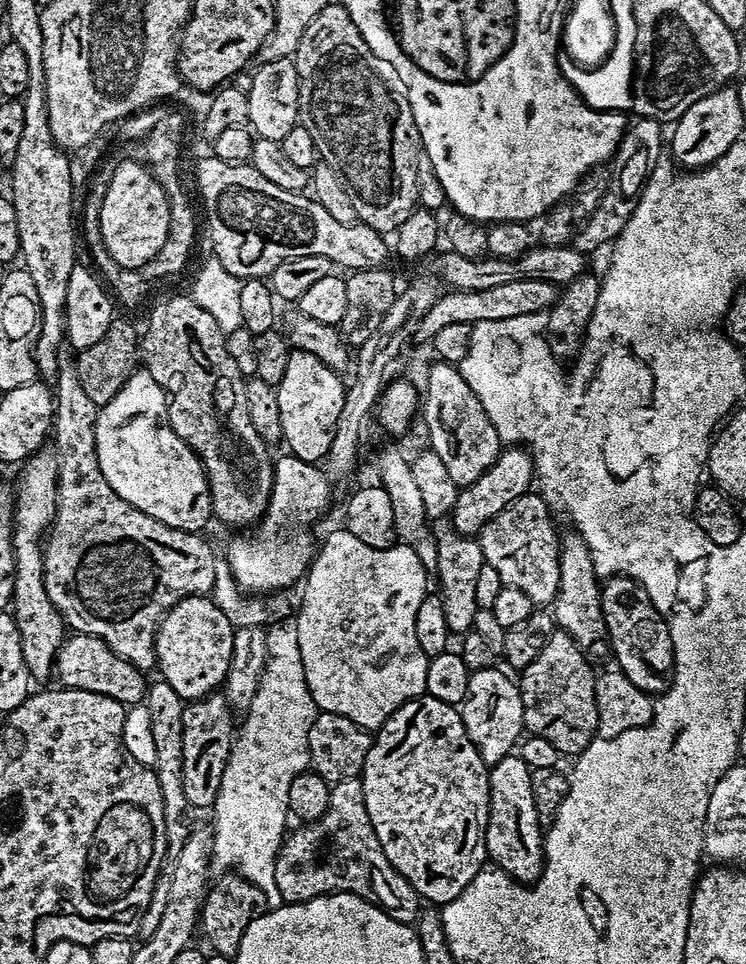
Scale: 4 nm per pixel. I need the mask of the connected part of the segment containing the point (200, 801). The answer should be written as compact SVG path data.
M209 694L200 700L185 703L182 714L182 782L186 790L186 802L193 809L211 809L222 786L222 774L226 770L228 756L234 739L234 713L222 694Z

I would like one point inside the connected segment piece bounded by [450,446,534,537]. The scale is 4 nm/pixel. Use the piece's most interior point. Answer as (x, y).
(512, 474)

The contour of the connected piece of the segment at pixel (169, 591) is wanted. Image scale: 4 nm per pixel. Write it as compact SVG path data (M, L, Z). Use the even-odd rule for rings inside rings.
M61 346L58 354L58 374L54 381L54 438L56 434L56 513L52 526L42 540L44 549L44 585L67 627L85 636L102 638L119 656L126 658L141 670L155 669L156 629L160 617L186 596L202 596L211 593L216 581L218 558L203 540L203 535L171 528L150 514L142 514L130 502L114 494L110 482L102 478L102 470L96 457L96 413L98 406L90 402L82 382L78 382L78 370L71 347ZM84 604L93 616L84 613Z

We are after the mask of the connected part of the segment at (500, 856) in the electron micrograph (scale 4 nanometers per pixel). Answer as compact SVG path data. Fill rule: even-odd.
M509 754L501 758L497 764L488 769L488 785L490 786L490 802L488 803L488 821L484 827L482 841L483 851L488 851L488 856L493 865L500 867L509 876L513 876L520 883L533 885L540 879L541 864L544 859L544 832L540 820L541 812L536 809L532 797L532 769L519 754Z

